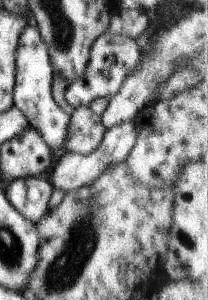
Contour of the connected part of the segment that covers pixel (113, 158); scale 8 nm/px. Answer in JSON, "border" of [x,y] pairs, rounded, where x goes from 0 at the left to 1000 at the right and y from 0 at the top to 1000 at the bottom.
{"border":[[[644,407],[567,410],[558,420],[500,437],[481,480],[418,517],[380,517],[356,510],[313,510],[279,527],[231,580],[221,600],[236,603],[240,620],[284,627],[298,640],[375,633],[389,620],[413,620],[447,610],[462,590],[486,583],[519,557],[596,543],[635,487],[644,487],[654,460],[654,427]]]}

